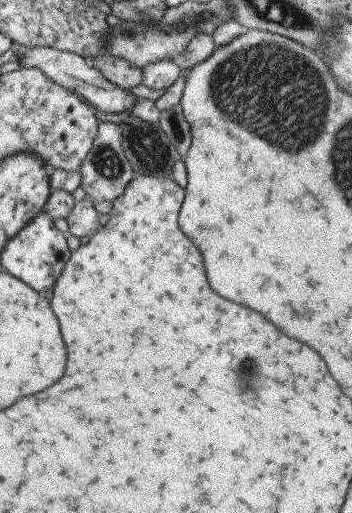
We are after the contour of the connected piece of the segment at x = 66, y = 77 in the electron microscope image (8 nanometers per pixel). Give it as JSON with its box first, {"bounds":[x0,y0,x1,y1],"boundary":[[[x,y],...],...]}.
{"bounds":[16,47,137,113],"boundary":[[[54,47],[33,48],[28,50],[22,57],[16,57],[20,68],[39,68],[58,86],[63,86],[80,98],[89,102],[90,106],[107,113],[121,113],[130,111],[137,99],[136,96],[128,94],[126,89],[121,89],[108,82],[104,75],[94,66],[91,66],[88,59],[70,51],[59,51]]]}

